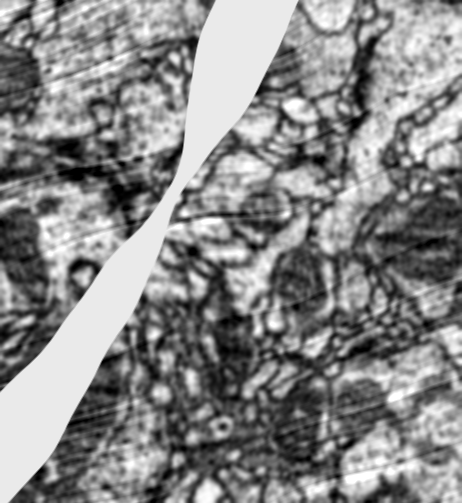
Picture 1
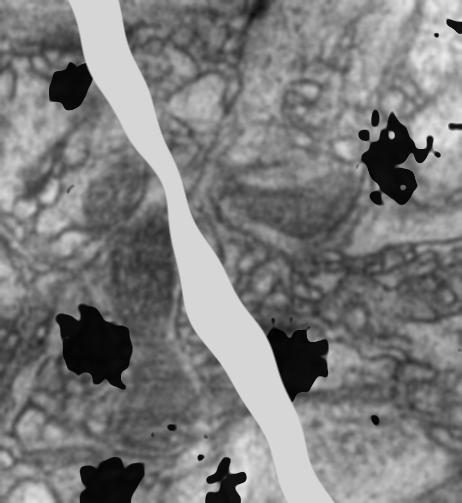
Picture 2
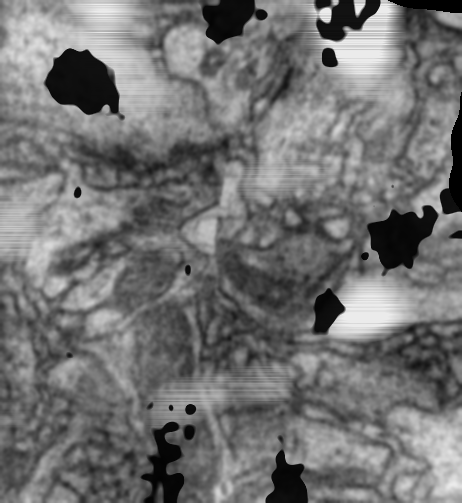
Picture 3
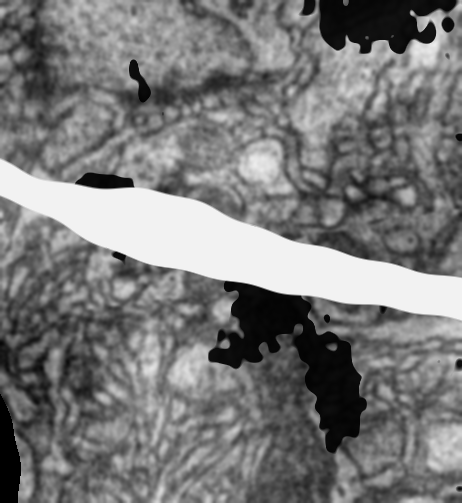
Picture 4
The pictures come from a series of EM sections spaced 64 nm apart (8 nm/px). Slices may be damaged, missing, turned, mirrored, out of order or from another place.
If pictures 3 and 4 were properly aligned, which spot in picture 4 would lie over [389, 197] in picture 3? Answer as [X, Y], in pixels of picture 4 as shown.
[442, 159]

